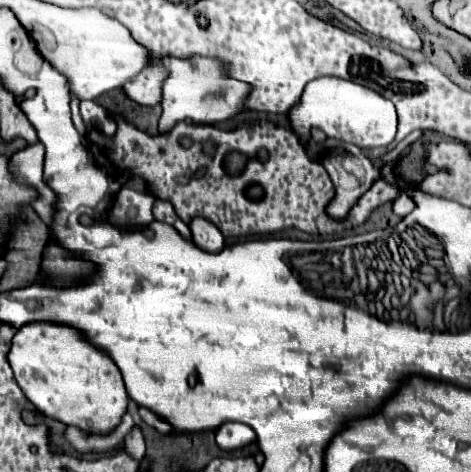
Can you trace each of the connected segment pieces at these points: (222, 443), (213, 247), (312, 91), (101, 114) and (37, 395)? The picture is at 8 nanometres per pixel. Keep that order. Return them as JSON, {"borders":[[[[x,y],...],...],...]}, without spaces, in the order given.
{"borders":[[[[228,422],[228,424],[222,424],[220,430],[216,430],[216,444],[224,452],[232,452],[232,450],[238,450],[238,448],[244,448],[244,446],[248,446],[254,440],[256,440],[256,434],[252,432],[250,426],[244,426],[244,424]]],[[[196,216],[188,222],[188,226],[192,230],[192,240],[198,248],[204,248],[206,252],[220,252],[224,248],[224,236],[210,220]]],[[[322,76],[306,84],[300,104],[290,112],[290,124],[298,138],[308,138],[313,128],[320,128],[330,138],[352,142],[360,148],[378,148],[394,142],[398,120],[394,104],[378,92],[350,80]]],[[[84,100],[80,102],[80,114],[82,114],[82,120],[84,124],[96,124],[96,126],[106,126],[104,130],[106,132],[116,132],[116,122],[114,118],[108,114],[106,108],[102,108],[100,104],[92,102],[92,100]]],[[[26,324],[12,338],[8,362],[18,386],[36,410],[66,426],[76,426],[90,436],[108,436],[126,414],[128,394],[118,366],[70,326]]]]}

